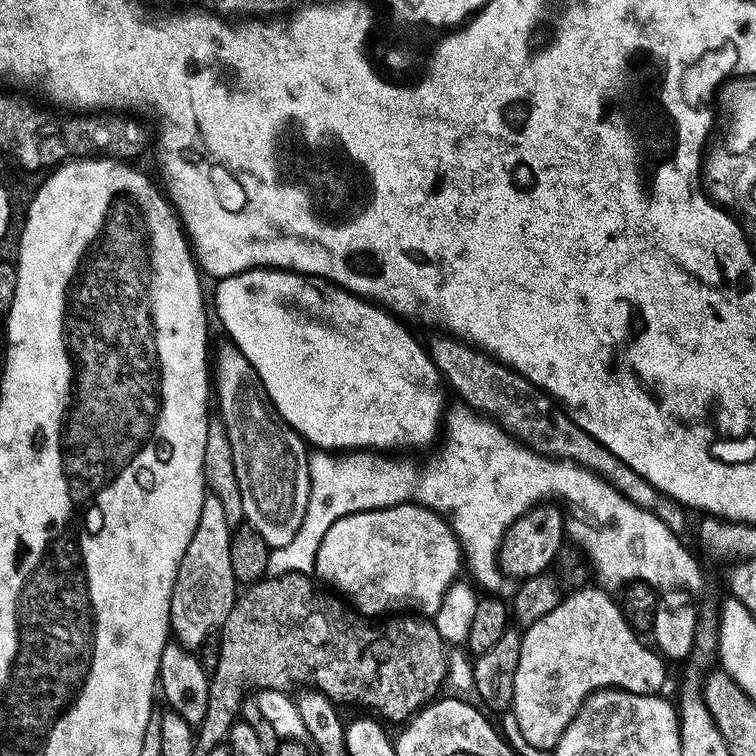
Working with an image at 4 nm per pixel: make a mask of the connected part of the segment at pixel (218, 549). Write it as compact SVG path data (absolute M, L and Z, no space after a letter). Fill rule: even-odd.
M211 494L205 495L202 506L202 518L198 522L198 530L194 530L194 538L186 550L186 556L182 558L182 566L178 570L178 582L174 586L172 595L172 630L171 635L175 643L184 649L199 650L212 636L212 631L223 629L224 624L230 618L238 599L238 585L234 574L234 562L232 561L232 537L234 526L226 522L226 509L218 498Z

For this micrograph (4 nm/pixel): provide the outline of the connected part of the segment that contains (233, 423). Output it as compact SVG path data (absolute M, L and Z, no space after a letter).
M224 342L214 352L214 400L215 403L220 403L218 419L226 426L230 446L234 446L234 470L238 470L238 487L242 489L242 510L247 527L254 529L267 542L269 549L292 548L296 543L296 535L306 522L312 480L306 475L302 460L300 464L299 458L292 453L292 448L284 437L285 429L274 415L268 397L264 395L264 387L254 366L250 366L242 350L231 342Z

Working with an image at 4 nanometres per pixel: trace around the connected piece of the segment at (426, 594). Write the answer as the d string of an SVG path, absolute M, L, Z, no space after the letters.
M399 504L396 508L359 512L334 522L326 538L322 538L322 546L316 552L314 563L317 572L315 575L362 616L384 618L391 613L388 612L391 608L404 610L409 604L412 607L409 609L415 610L421 617L434 618L439 613L447 592L461 579L460 568L462 572L466 561L460 540L445 517L418 504Z

